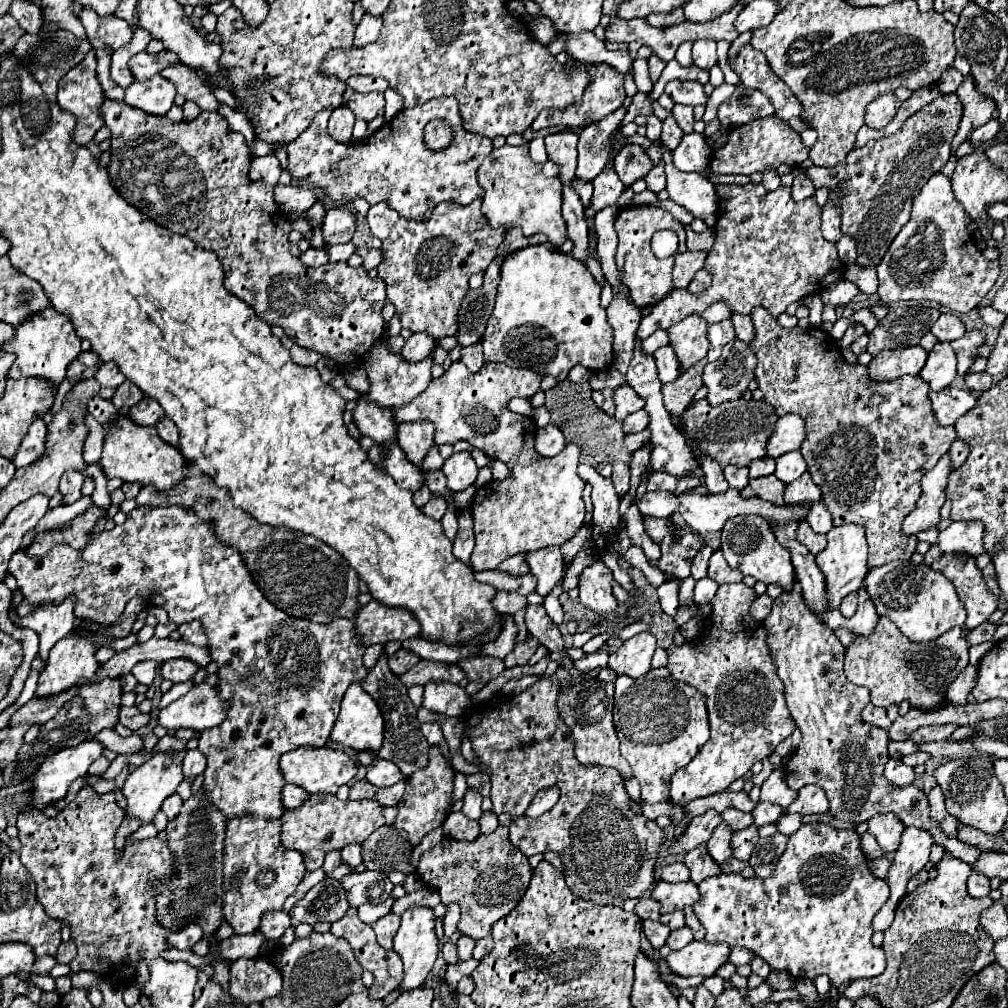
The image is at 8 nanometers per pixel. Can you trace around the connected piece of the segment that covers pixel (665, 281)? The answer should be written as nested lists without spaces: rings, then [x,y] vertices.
[[[627,206],[619,210],[615,218],[615,232],[619,236],[617,244],[617,270],[621,274],[623,284],[629,288],[633,302],[643,308],[643,306],[655,306],[669,290],[673,290],[673,280],[671,280],[671,270],[673,270],[673,256],[669,258],[655,258],[651,252],[651,236],[657,230],[673,230],[679,236],[679,254],[685,252],[685,226],[681,226],[669,212],[655,208],[655,206]]]

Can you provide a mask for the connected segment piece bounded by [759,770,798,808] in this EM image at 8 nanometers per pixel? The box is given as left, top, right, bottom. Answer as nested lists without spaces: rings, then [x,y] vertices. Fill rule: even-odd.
[[[773,770],[773,774],[761,784],[761,798],[759,800],[769,800],[769,802],[786,808],[797,798],[797,792],[785,784],[781,770]]]

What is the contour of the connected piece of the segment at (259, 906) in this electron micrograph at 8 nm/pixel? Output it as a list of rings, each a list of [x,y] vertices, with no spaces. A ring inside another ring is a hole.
[[[239,816],[227,824],[225,850],[223,850],[223,914],[233,926],[235,934],[257,932],[265,912],[281,910],[283,902],[295,892],[297,884],[305,876],[303,854],[297,850],[285,850],[279,842],[279,820],[269,822],[265,818]],[[261,868],[273,868],[277,882],[267,888],[255,884],[255,874]]]

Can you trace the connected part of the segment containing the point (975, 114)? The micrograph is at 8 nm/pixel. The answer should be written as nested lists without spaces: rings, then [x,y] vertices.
[[[967,76],[963,80],[963,84],[959,86],[959,102],[963,104],[963,118],[961,118],[961,124],[959,124],[959,130],[957,130],[955,138],[951,142],[953,158],[957,158],[955,150],[959,148],[959,144],[965,142],[973,130],[977,130],[979,126],[989,122],[991,114],[995,110],[995,102],[993,100],[985,100],[983,94],[975,92],[971,76]]]

